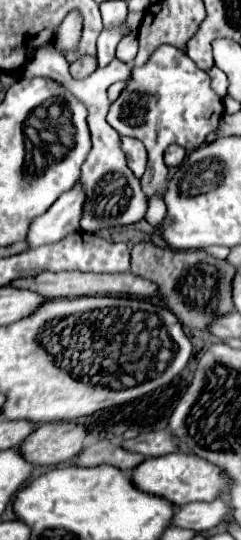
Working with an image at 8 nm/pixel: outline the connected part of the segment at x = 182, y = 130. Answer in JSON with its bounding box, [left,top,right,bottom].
[106,46,222,198]

